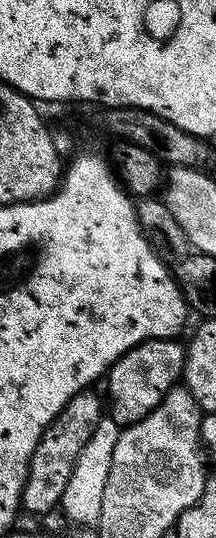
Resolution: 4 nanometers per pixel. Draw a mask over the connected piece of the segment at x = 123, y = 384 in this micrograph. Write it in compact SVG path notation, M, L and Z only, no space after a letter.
M154 338L134 346L128 353L122 354L107 373L108 416L114 419L120 428L138 423L148 412L158 407L160 400L179 383L185 366L185 345L178 343L177 339Z

